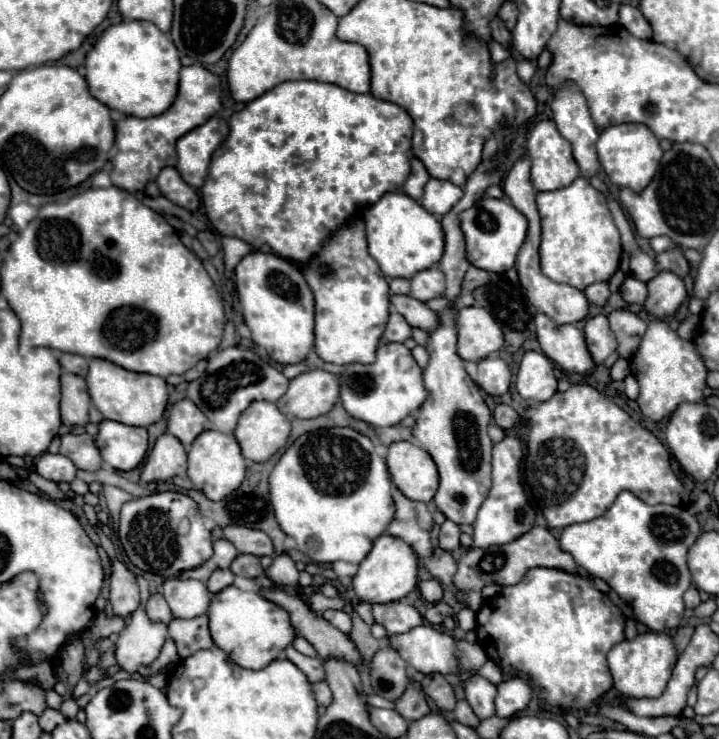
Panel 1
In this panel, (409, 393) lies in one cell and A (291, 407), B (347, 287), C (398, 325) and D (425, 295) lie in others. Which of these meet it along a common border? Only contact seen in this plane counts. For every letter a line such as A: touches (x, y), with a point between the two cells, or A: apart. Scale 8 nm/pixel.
A: touches (339, 387)
B: touches (366, 363)
C: touches (393, 342)
D: apart

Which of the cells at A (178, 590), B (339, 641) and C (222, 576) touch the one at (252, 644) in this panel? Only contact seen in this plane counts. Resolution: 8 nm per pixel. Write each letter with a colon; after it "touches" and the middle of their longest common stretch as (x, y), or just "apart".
A: touches (209, 603)
B: touches (281, 608)
C: touches (222, 590)

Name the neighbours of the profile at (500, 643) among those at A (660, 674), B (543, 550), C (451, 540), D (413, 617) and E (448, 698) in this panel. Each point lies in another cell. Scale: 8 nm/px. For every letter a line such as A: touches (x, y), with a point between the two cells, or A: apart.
A: touches (607, 663)
B: touches (540, 566)
C: apart
D: apart
E: apart

